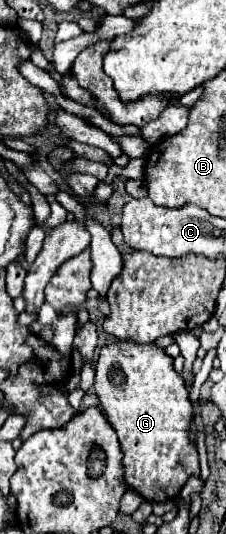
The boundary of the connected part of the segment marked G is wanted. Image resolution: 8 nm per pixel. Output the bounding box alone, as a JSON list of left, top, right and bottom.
[95,344,199,502]

